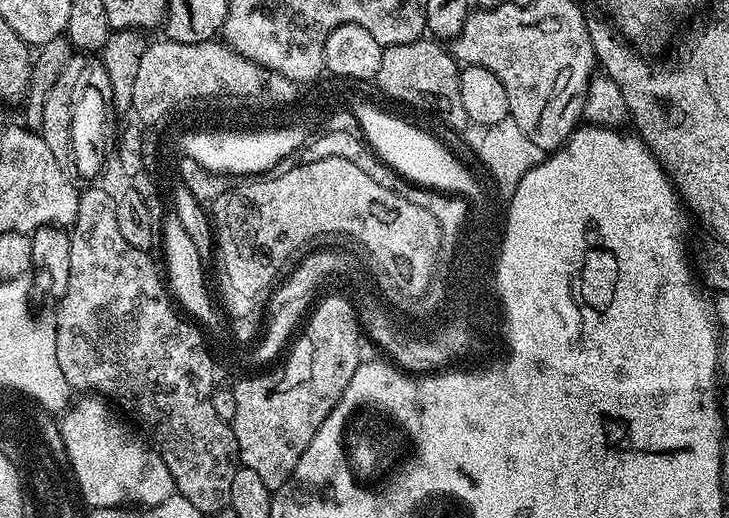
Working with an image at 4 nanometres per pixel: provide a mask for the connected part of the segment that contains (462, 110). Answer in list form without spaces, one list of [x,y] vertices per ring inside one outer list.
[[[421,38],[414,42],[389,44],[384,48],[382,63],[378,66],[380,83],[387,92],[398,96],[404,106],[421,108],[441,116],[452,128],[469,127],[466,106],[462,106],[460,85],[461,65],[443,43],[432,38]]]

